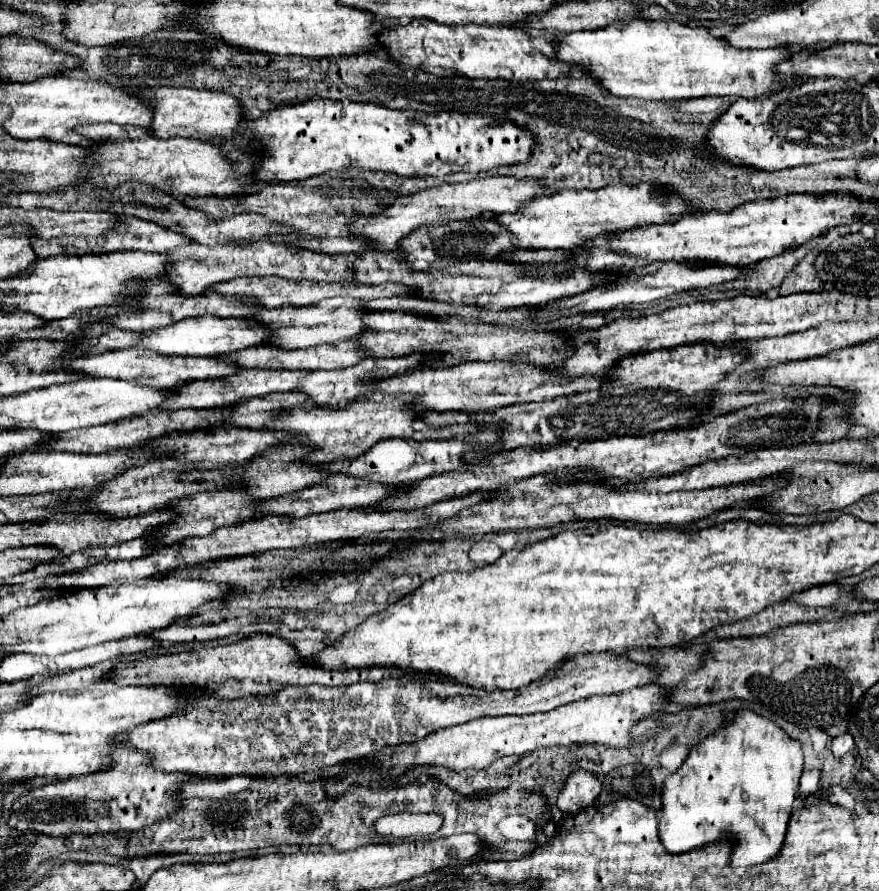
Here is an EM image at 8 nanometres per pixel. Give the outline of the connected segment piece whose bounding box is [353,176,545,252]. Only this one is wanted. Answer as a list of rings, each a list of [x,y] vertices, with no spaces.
[[[487,176],[487,178],[475,178],[461,184],[443,184],[439,188],[421,190],[417,194],[407,194],[397,198],[397,202],[387,208],[383,214],[359,220],[353,224],[353,232],[361,234],[369,242],[377,244],[375,250],[395,250],[397,242],[411,234],[415,228],[425,224],[439,224],[453,218],[473,218],[483,214],[503,214],[503,212],[515,212],[523,202],[531,202],[531,198],[541,196],[543,182],[539,178],[511,178],[511,176]]]

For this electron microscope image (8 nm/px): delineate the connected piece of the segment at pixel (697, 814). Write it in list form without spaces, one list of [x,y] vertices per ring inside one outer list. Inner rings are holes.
[[[739,710],[727,728],[707,736],[697,746],[693,746],[683,766],[663,782],[659,838],[665,850],[671,854],[685,854],[687,850],[697,850],[699,846],[729,840],[735,844],[733,852],[735,868],[757,866],[777,858],[785,842],[793,796],[797,796],[801,772],[803,772],[801,744],[793,740],[775,722],[755,714],[753,710]]]

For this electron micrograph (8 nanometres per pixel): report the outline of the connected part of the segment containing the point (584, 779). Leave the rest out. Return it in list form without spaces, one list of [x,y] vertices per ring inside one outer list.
[[[587,770],[573,772],[565,786],[559,792],[557,808],[569,816],[577,816],[581,810],[595,804],[595,800],[601,794],[601,782],[595,778],[595,774]]]

